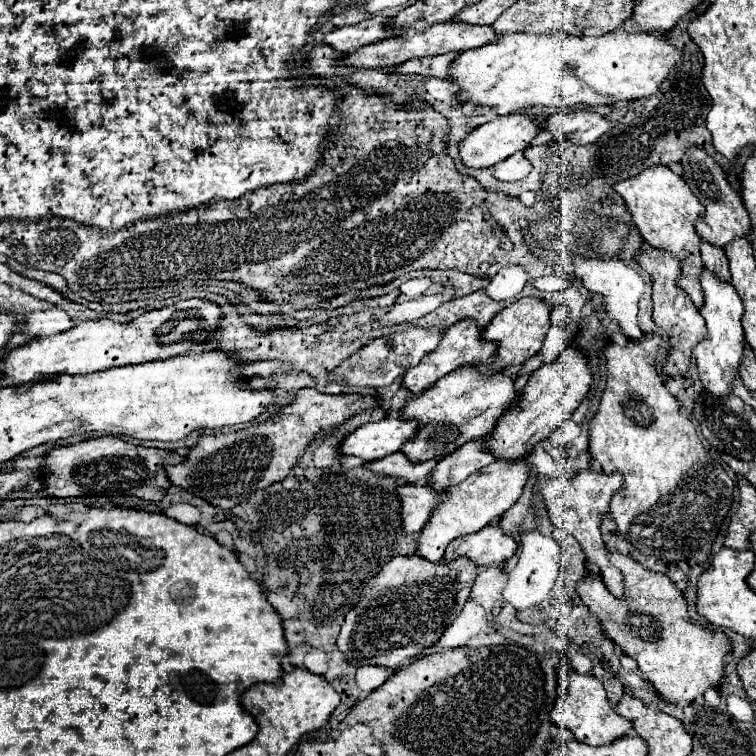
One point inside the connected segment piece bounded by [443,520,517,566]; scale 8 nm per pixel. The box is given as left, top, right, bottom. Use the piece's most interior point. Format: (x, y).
(490, 545)

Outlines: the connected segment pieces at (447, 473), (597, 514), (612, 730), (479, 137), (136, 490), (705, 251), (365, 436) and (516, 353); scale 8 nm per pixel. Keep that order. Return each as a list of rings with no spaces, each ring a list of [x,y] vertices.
[[[487,438],[471,440],[457,448],[453,454],[445,456],[431,472],[431,484],[435,484],[435,488],[449,488],[463,482],[473,472],[489,466],[495,456],[487,452],[485,442]]]
[[[581,470],[575,478],[551,478],[551,480],[543,480],[541,482],[541,492],[545,498],[545,506],[549,510],[551,522],[567,532],[573,534],[575,540],[581,544],[587,560],[595,562],[601,570],[601,578],[607,584],[607,588],[617,596],[623,598],[625,596],[625,588],[623,588],[623,576],[619,574],[619,570],[609,562],[609,554],[607,554],[607,546],[603,542],[601,536],[601,522],[605,518],[605,514],[609,512],[609,504],[613,494],[617,494],[623,488],[623,476],[619,474],[597,474],[593,470]]]
[[[567,670],[561,678],[561,686],[563,686],[563,702],[555,706],[551,716],[557,724],[571,730],[579,742],[585,742],[589,746],[605,746],[631,734],[633,730],[631,720],[619,716],[613,710],[613,706],[605,696],[603,684],[595,676],[581,676],[575,670]]]
[[[507,114],[507,116],[497,116],[481,126],[477,126],[471,134],[467,134],[467,138],[461,142],[459,146],[459,154],[465,166],[471,168],[487,168],[493,166],[509,156],[513,156],[515,152],[525,150],[533,138],[539,136],[539,132],[543,130],[543,126],[529,114]]]
[[[101,436],[101,438],[89,438],[79,444],[71,446],[57,446],[53,448],[43,468],[43,490],[47,496],[55,498],[73,498],[73,496],[137,496],[143,500],[161,500],[167,494],[169,478],[165,474],[167,464],[179,464],[185,456],[171,452],[171,450],[159,450],[159,448],[143,448],[135,446],[131,442],[121,440],[119,436]]]
[[[701,242],[701,258],[703,258],[705,268],[711,274],[715,274],[719,280],[723,280],[723,282],[731,280],[729,262],[727,262],[727,256],[725,256],[725,252],[721,248],[715,248],[713,244]]]
[[[385,416],[377,422],[367,422],[355,428],[341,444],[343,454],[359,456],[365,462],[385,458],[411,440],[417,432],[417,420],[403,420],[401,416]]]
[[[523,296],[523,298],[515,300],[513,304],[509,304],[507,308],[503,308],[499,314],[495,314],[491,324],[483,330],[485,340],[497,340],[499,342],[497,360],[491,364],[487,374],[491,374],[499,368],[517,366],[517,364],[523,364],[525,360],[529,360],[531,354],[537,354],[541,350],[549,328],[551,328],[551,308],[541,298]]]

